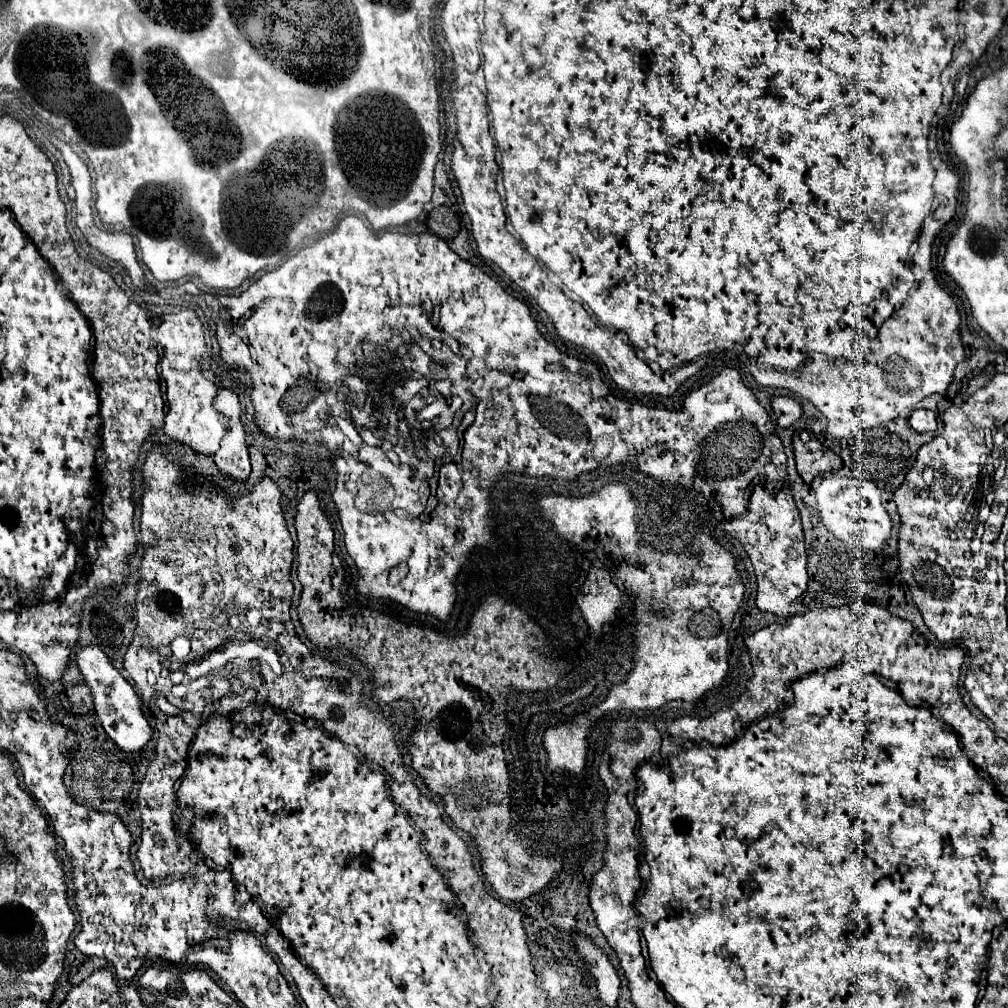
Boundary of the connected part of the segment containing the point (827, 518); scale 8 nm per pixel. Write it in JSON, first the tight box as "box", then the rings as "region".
{"box":[816,475,892,553],"region":[[[828,475],[816,489],[816,503],[818,503],[824,525],[830,529],[830,533],[834,533],[834,537],[844,541],[848,549],[864,547],[864,549],[872,549],[876,553],[882,551],[882,547],[890,535],[892,521],[890,521],[886,509],[882,507],[880,489],[876,487],[874,481]]]}

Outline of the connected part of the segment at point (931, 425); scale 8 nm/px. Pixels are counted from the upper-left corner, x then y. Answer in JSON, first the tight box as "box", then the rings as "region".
{"box":[910,409,938,433],"region":[[[916,409],[910,415],[910,425],[912,429],[916,429],[918,433],[926,433],[926,431],[936,431],[938,423],[936,423],[936,413],[928,411],[928,409]]]}

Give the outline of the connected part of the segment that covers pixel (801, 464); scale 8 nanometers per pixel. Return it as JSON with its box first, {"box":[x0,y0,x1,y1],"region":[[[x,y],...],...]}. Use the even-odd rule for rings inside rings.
{"box":[794,433,842,483],"region":[[[800,433],[794,435],[794,455],[796,467],[804,483],[810,483],[820,473],[838,471],[842,467],[842,459],[826,449],[816,437],[810,435],[810,441],[802,441]]]}

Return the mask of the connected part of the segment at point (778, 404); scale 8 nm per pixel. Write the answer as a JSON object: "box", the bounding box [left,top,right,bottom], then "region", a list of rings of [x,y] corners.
{"box":[772,397,802,427],"region":[[[772,397],[772,409],[778,417],[780,427],[790,427],[802,417],[802,407],[792,397]]]}

